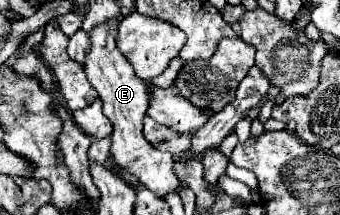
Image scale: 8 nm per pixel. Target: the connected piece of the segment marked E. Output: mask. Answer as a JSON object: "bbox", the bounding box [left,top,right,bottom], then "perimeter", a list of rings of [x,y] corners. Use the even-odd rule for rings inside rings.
{"bbox":[83,19,179,199],"perimeter":[[[109,19],[101,25],[97,25],[89,33],[89,47],[85,51],[85,61],[83,69],[87,73],[89,83],[93,89],[99,93],[103,101],[103,113],[113,125],[113,145],[111,145],[111,155],[115,163],[125,169],[127,173],[135,175],[145,189],[153,191],[157,197],[167,199],[169,193],[175,193],[179,187],[179,179],[173,173],[173,163],[171,163],[171,153],[155,149],[145,137],[143,137],[143,117],[149,105],[149,93],[147,85],[133,73],[133,67],[129,61],[119,53],[117,49],[117,19]]]}

